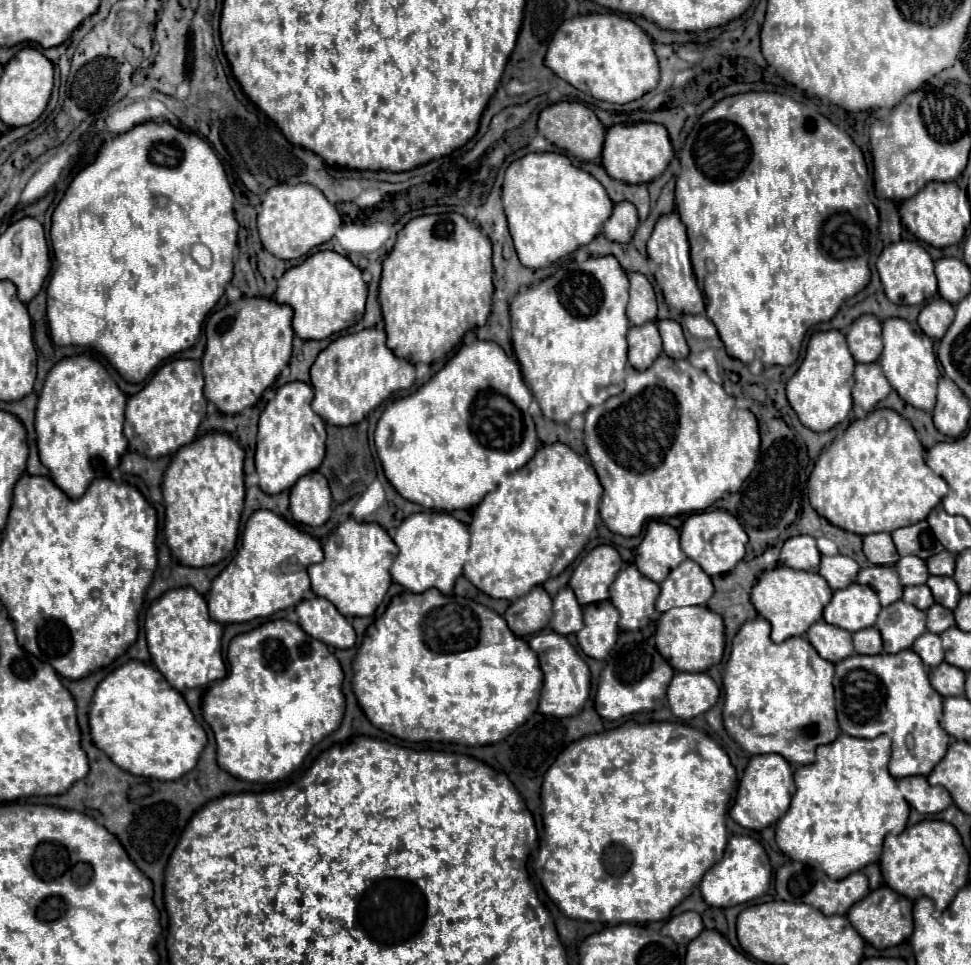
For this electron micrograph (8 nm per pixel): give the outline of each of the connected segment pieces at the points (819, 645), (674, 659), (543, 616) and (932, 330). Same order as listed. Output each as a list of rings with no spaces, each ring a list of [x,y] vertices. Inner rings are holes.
[[[826,621],[814,623],[808,629],[806,637],[812,643],[812,647],[818,651],[818,655],[830,663],[842,661],[844,657],[850,657],[854,653],[852,633],[848,633],[840,627],[828,625]]]
[[[676,607],[660,615],[656,627],[656,649],[672,665],[674,671],[708,671],[722,661],[724,653],[724,623],[722,617],[708,607]]]
[[[534,587],[526,597],[516,599],[504,619],[516,637],[532,637],[534,633],[548,627],[552,617],[552,599],[542,587]]]
[[[934,299],[926,303],[918,315],[918,325],[924,335],[932,337],[934,341],[940,341],[952,323],[954,317],[954,305],[950,305],[944,299]]]

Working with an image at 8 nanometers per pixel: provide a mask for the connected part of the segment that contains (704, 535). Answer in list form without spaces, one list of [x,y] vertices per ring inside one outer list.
[[[722,509],[692,513],[680,529],[680,545],[684,555],[696,561],[710,577],[732,571],[736,563],[744,557],[746,543],[748,543],[748,535],[744,533],[742,525],[728,511]]]

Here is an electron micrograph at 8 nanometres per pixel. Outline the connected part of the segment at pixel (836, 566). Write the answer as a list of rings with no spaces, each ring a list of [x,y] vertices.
[[[846,555],[822,557],[820,563],[820,575],[828,581],[832,589],[844,589],[850,583],[854,583],[858,571],[860,571],[858,563]]]

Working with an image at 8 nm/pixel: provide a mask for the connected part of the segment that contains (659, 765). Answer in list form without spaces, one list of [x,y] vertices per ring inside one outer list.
[[[626,721],[624,725],[610,729],[606,733],[582,737],[570,743],[544,775],[541,791],[544,831],[540,837],[538,854],[534,861],[536,877],[544,885],[548,897],[570,919],[600,921],[608,925],[648,923],[648,921],[668,919],[670,911],[692,893],[694,885],[700,883],[700,877],[716,861],[720,861],[724,853],[726,849],[726,809],[728,809],[734,787],[736,787],[736,769],[732,767],[730,757],[706,733],[694,727],[688,727],[684,723],[660,721],[660,723],[638,725],[634,721]]]

